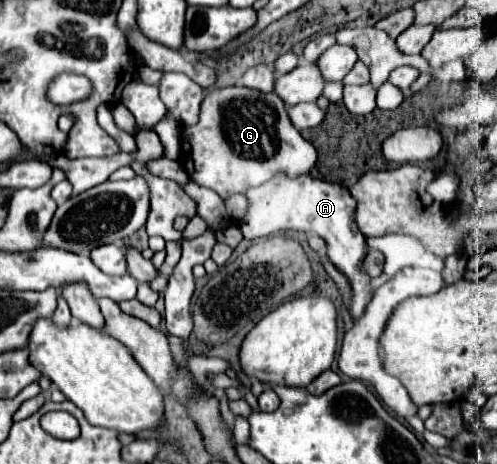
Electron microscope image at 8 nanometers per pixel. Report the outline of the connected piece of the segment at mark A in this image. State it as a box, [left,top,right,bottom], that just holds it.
[238,173,372,319]

